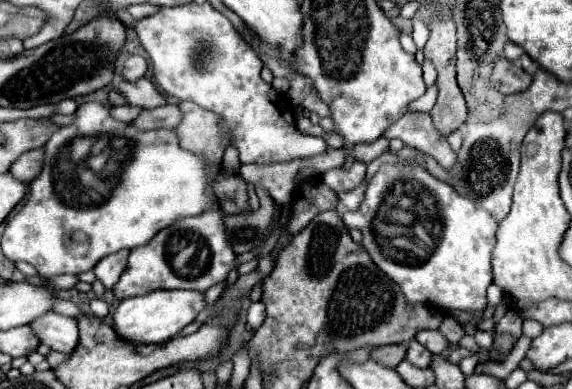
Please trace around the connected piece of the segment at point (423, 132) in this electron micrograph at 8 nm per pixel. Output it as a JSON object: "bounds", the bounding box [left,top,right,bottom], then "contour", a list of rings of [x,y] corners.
{"bounds":[384,113,456,169],"contour":[[[430,113],[402,115],[392,127],[388,127],[388,131],[384,131],[384,137],[402,139],[406,145],[432,155],[444,169],[452,169],[452,163],[456,163],[456,153],[448,145],[446,137],[438,135],[434,129]]]}

